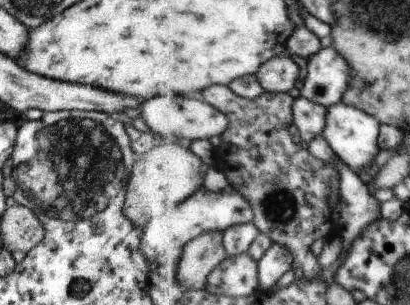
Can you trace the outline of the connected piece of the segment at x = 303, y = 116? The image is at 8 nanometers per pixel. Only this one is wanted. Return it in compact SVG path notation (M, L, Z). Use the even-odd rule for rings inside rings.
M299 97L296 102L295 124L300 130L300 139L309 145L317 136L323 136L327 128L329 106L317 104L306 97Z

